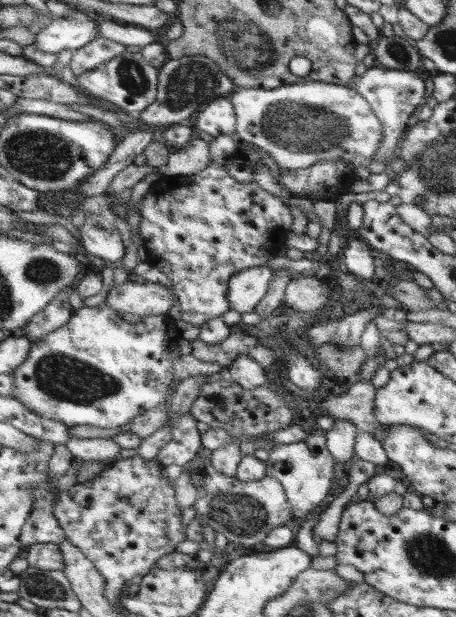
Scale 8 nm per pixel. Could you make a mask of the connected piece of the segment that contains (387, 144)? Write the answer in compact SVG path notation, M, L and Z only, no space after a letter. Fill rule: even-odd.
M376 64L367 68L361 76L355 77L353 80L356 81L355 89L359 95L366 99L366 102L370 104L371 111L382 122L382 146L379 147L378 154L374 155L373 161L387 164L395 153L395 147L398 147L398 142L407 130L409 115L415 111L417 105L422 106L424 103L423 97L426 92L423 80L417 76L416 72L382 68Z

